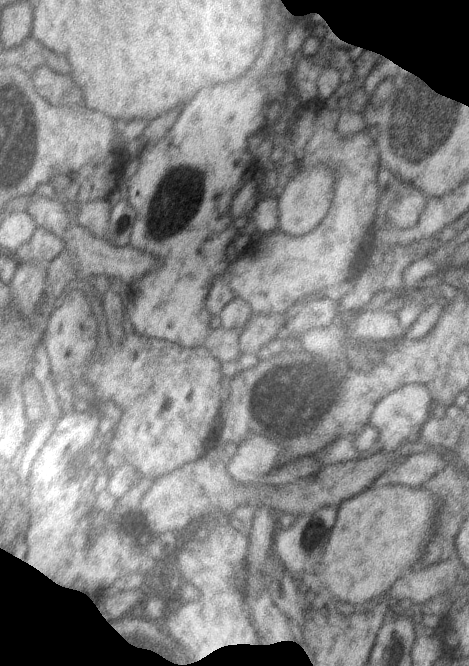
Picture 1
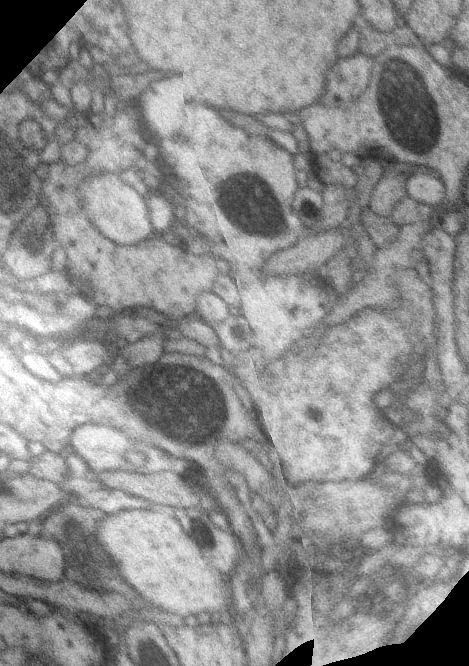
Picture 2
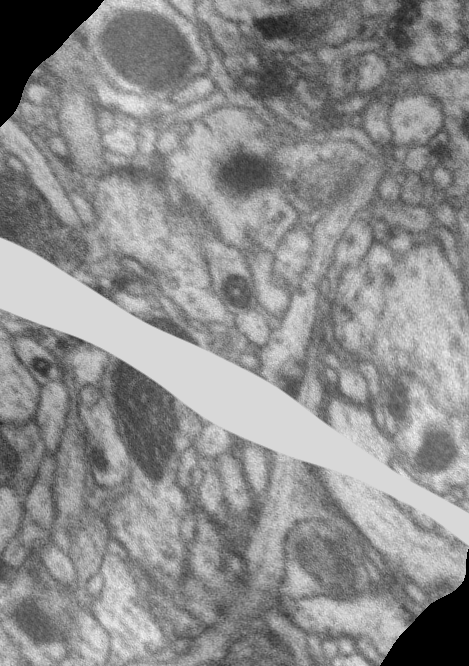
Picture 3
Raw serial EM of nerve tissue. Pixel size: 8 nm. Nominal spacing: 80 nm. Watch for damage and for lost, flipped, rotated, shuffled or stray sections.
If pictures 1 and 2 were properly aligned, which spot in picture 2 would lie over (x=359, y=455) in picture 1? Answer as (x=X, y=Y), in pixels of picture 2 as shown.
(x=144, y=473)

